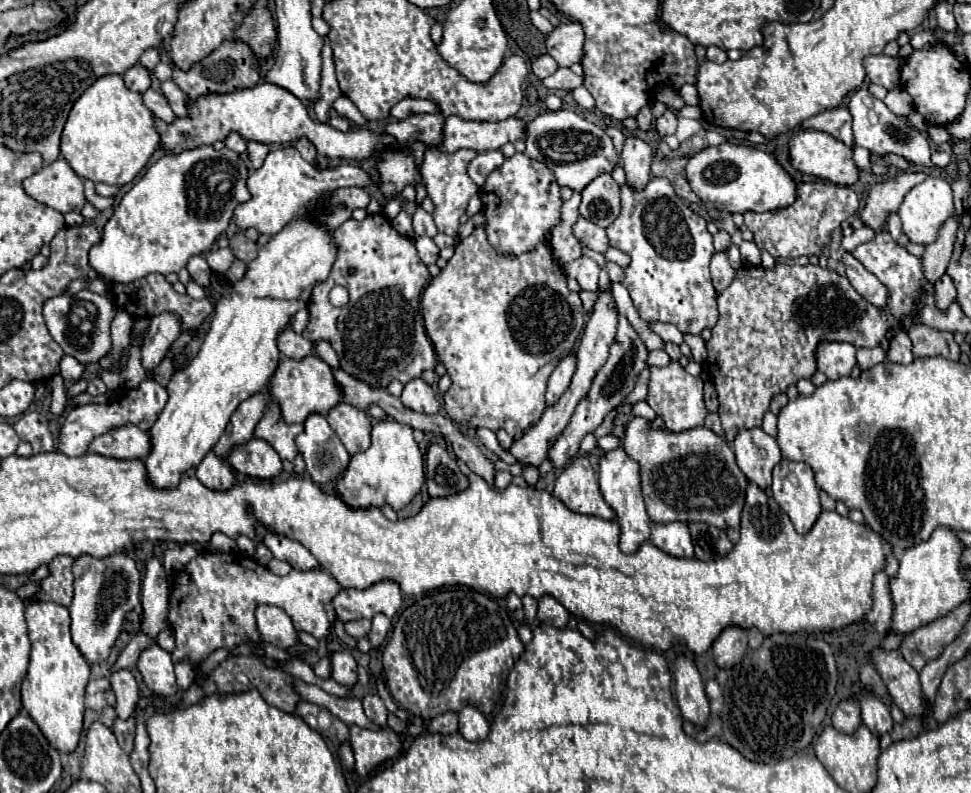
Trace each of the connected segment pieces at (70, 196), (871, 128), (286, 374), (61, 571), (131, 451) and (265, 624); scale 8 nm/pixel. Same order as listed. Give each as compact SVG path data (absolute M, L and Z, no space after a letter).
M62 157L24 179L22 187L32 199L60 213L80 213L84 207L84 183Z
M856 89L850 97L848 103L848 111L854 119L854 139L856 145L866 147L870 153L874 155L886 155L886 153L896 153L902 155L906 159L910 159L916 167L932 167L930 161L930 143L926 133L914 129L912 125L908 125L908 121L900 119L898 115L894 115L880 99L876 99L874 95L870 95L870 91L864 89Z
M308 355L300 361L282 357L276 373L268 381L268 393L270 401L280 407L282 419L286 423L302 423L310 413L322 413L326 415L336 403L340 403L340 387L332 377L330 365L324 363L318 355Z
M58 555L48 563L48 577L40 581L40 589L32 599L24 599L24 603L30 601L54 601L58 605L68 607L74 595L72 587L72 563L74 559L68 555Z
M124 425L96 437L88 453L98 453L114 459L142 459L150 453L150 437L136 425Z
M258 605L254 611L254 617L256 617L256 629L264 643L270 643L282 649L294 647L298 643L296 629L290 617L282 609L272 605Z

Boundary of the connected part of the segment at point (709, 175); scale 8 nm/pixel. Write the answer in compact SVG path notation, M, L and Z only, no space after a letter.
M722 143L702 149L686 163L686 179L700 201L714 205L718 211L762 213L788 207L796 199L796 183L782 165L772 155L748 145Z

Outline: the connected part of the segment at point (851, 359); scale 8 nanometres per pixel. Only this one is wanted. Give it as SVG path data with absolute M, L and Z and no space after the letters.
M818 343L816 367L828 379L840 379L850 375L856 365L856 347L852 343Z

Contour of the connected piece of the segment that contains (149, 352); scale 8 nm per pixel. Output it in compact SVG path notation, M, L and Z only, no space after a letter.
M170 311L154 315L150 319L150 327L142 343L142 367L152 371L156 365L160 365L172 341L176 341L180 333L180 315Z

